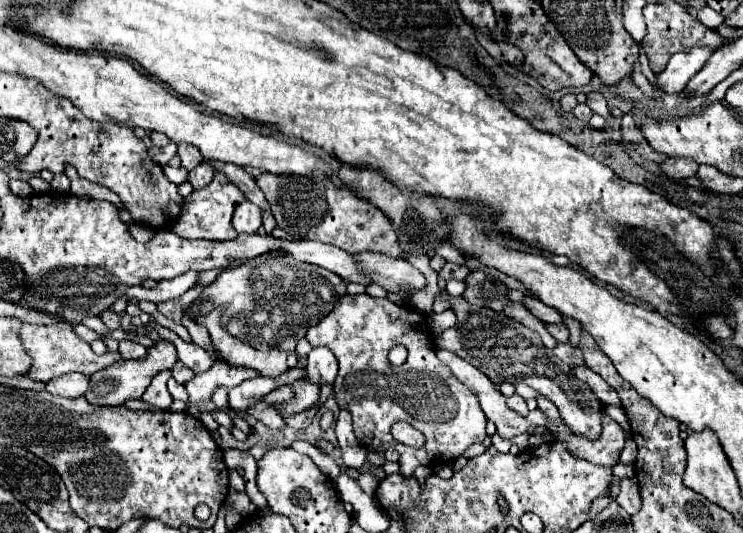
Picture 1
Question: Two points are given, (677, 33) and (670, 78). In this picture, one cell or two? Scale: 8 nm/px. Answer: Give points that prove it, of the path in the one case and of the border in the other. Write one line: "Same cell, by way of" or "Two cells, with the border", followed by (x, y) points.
Two cells, with the border (657, 74), (664, 71), (670, 58), (675, 53), (680, 53), (685, 49), (696, 46), (710, 47), (714, 50)

